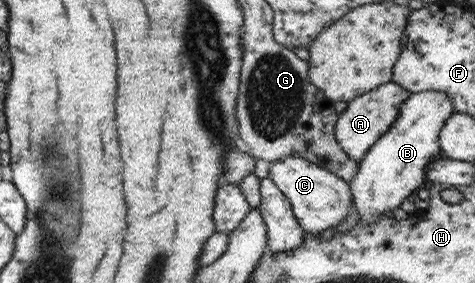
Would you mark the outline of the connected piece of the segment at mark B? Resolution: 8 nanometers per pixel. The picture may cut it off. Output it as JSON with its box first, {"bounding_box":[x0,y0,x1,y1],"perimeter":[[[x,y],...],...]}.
{"bounding_box":[348,91,453,226],"perimeter":[[[439,91],[410,93],[399,105],[399,115],[391,127],[371,145],[359,161],[355,175],[348,181],[358,221],[370,226],[375,217],[391,215],[401,202],[414,198],[419,185],[423,183],[425,167],[441,156],[439,130],[452,113],[453,105],[447,99],[447,93]]]}

